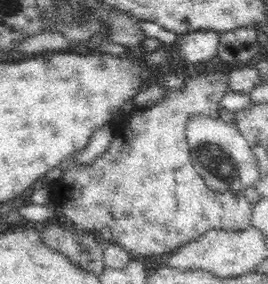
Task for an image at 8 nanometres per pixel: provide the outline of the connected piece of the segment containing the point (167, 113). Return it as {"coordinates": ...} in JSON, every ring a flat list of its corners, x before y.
{"coordinates":[[214,72,209,74,200,74,199,76,192,76,186,79,184,88,176,90,168,90,166,97,162,102,156,103,150,107,135,109,132,112,131,117,124,123,124,130,114,132,111,144,100,157,96,158,92,163,86,165,69,166,67,170,63,171,61,176,52,180,48,184,48,188,51,191,52,209,57,209,57,213,62,213,74,224,76,231,92,231,97,232,99,229,108,226,111,230,111,237,109,242,118,243,124,247,126,252,131,254,131,258,149,258,151,256,162,256,166,252,174,252,178,250,183,244,190,242,198,236,202,236,208,229,220,229,220,230,244,230,251,226,252,212,251,204,244,198,244,195,239,191,225,190,215,191,214,189,206,185,206,181,202,179,195,166,191,162,191,149,187,143,187,120,192,115,206,115,216,116,219,113,220,101,223,96,228,94,229,77,226,74,220,72]]}

